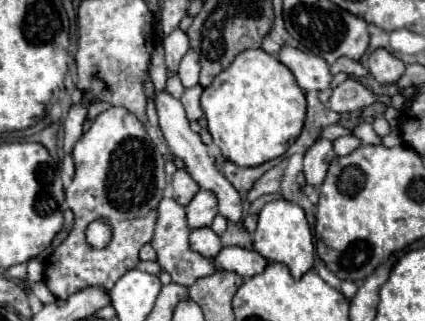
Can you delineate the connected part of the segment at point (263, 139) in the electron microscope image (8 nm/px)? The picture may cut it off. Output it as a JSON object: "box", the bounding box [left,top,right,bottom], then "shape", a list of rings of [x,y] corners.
{"box":[201,49,305,167],"shape":[[[247,49],[215,77],[201,95],[201,109],[223,157],[239,167],[257,167],[281,157],[305,123],[305,93],[291,71],[263,49]]]}

